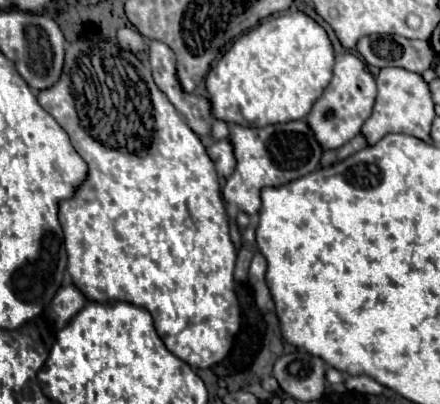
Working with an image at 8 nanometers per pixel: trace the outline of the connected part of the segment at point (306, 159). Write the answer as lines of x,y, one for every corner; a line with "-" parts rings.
305,120
271,124
263,128
231,124
229,142
233,146
237,166
223,186
223,200
227,204
235,204
245,214
257,214
259,190
263,186
279,186
279,182
289,182
291,178
303,178
303,174
311,174
311,170
319,168
323,154
323,146
317,142

